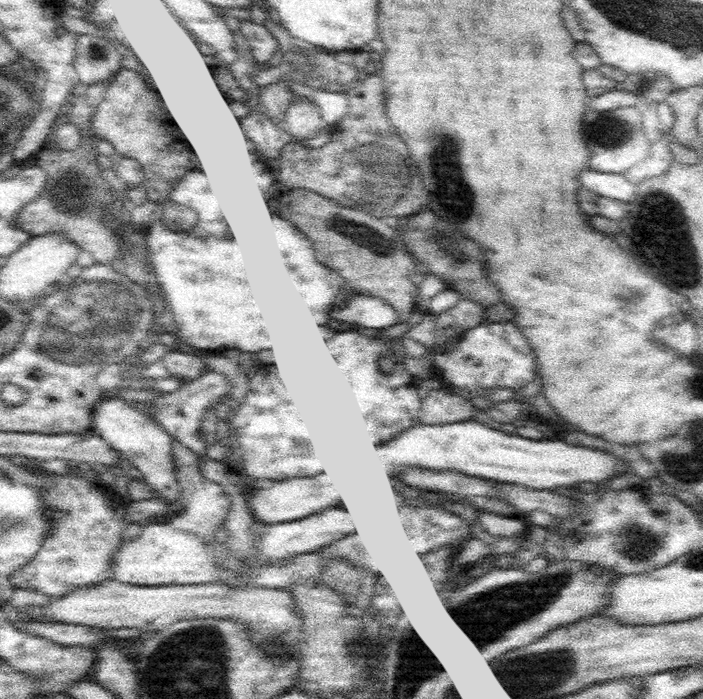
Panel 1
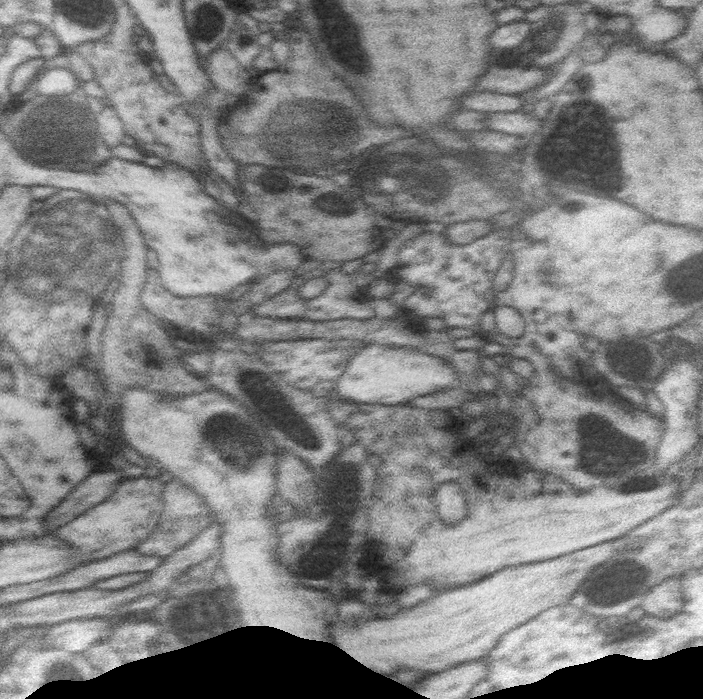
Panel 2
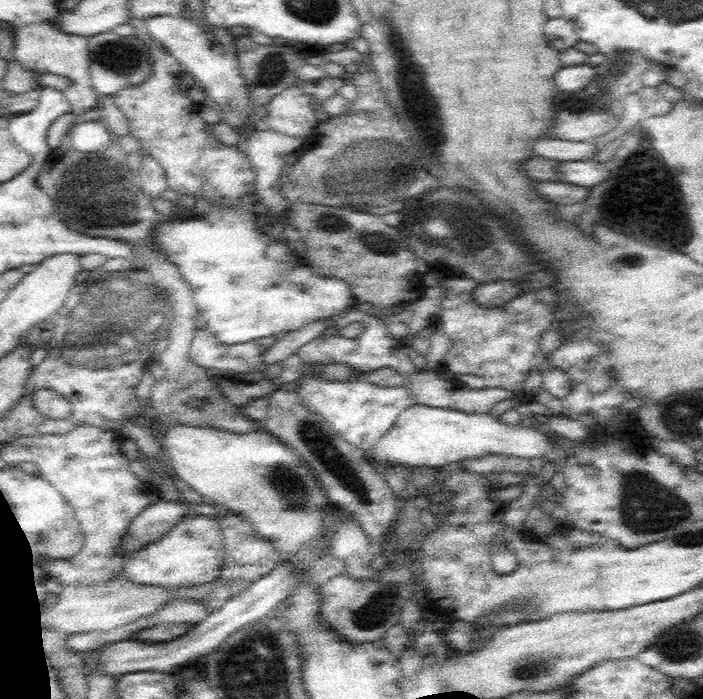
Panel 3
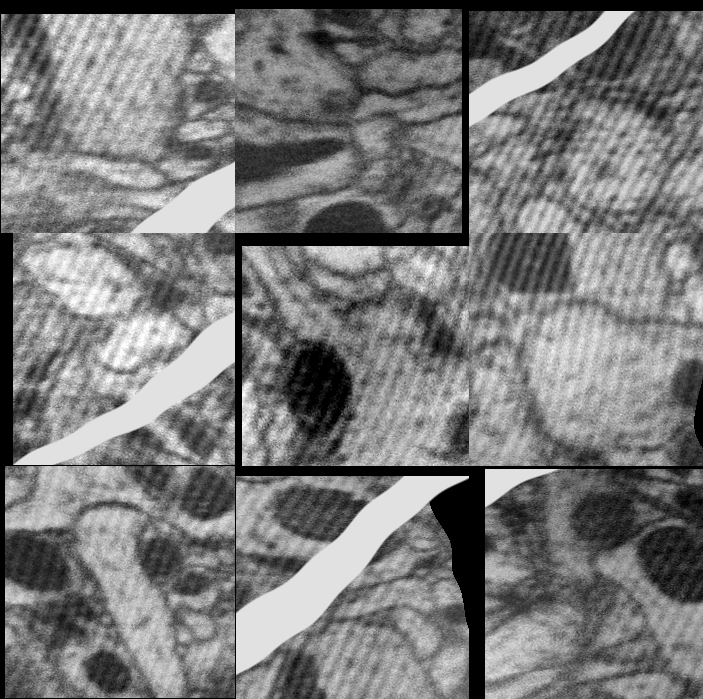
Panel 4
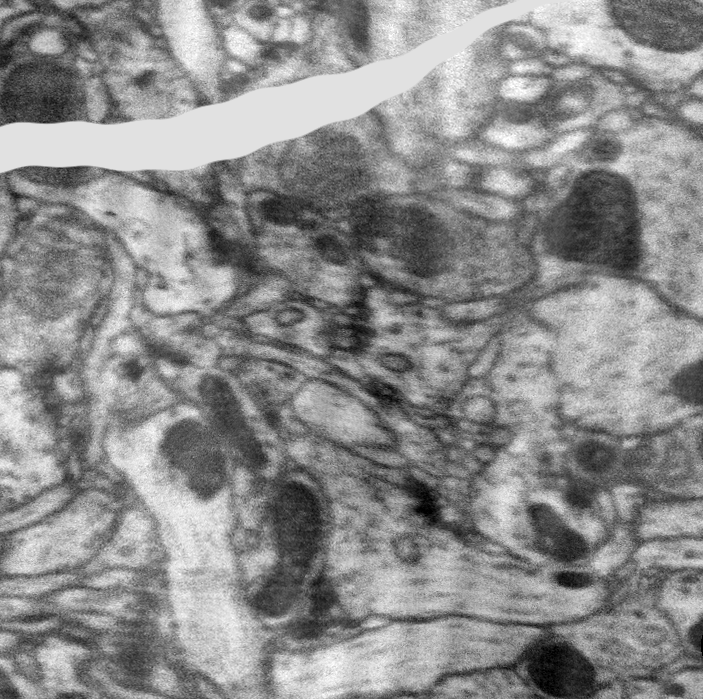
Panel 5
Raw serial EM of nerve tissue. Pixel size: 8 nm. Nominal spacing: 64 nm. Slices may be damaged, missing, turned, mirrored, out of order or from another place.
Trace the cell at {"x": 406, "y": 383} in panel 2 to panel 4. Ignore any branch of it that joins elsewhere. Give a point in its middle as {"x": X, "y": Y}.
{"x": 547, "y": 227}

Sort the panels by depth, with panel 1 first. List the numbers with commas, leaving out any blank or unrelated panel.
1, 3, 2, 5, 4

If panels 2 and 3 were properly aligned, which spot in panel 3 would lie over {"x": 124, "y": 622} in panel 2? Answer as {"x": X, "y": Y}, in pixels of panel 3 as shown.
{"x": 181, "y": 676}

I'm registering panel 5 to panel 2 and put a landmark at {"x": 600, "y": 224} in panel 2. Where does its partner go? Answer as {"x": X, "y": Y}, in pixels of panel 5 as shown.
{"x": 611, "y": 309}

